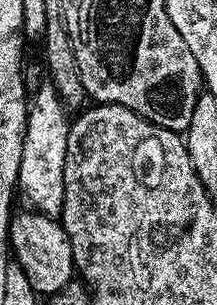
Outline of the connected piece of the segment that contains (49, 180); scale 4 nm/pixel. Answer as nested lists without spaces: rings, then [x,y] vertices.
[[[42,83],[31,94],[28,101],[28,118],[26,131],[22,139],[22,163],[18,167],[16,180],[19,192],[24,193],[29,205],[35,212],[48,217],[59,218],[62,211],[62,195],[64,194],[64,168],[66,167],[66,139],[70,124],[69,110],[65,109],[63,99],[50,83]]]

